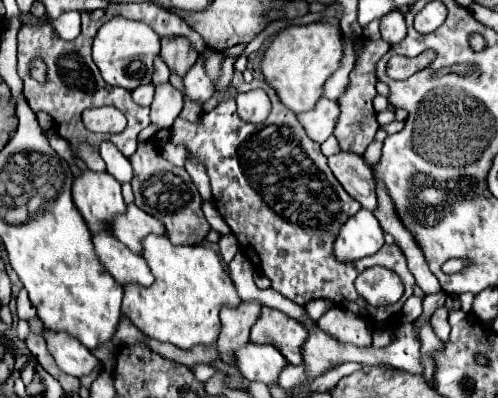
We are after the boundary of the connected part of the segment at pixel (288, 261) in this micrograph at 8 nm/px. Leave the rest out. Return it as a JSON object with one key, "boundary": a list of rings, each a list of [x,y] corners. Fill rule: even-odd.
{"boundary":[[[233,72],[229,90],[247,92],[253,88],[263,88],[271,98],[273,110],[265,122],[243,122],[237,116],[235,100],[229,98],[221,100],[209,114],[203,114],[201,124],[175,120],[171,140],[185,144],[189,154],[207,166],[217,212],[229,224],[251,264],[255,264],[257,270],[261,268],[261,272],[271,280],[273,290],[299,306],[305,306],[315,298],[327,298],[341,308],[353,310],[361,318],[369,318],[371,324],[377,324],[377,320],[393,324],[399,318],[405,300],[413,294],[415,284],[405,254],[399,246],[385,243],[377,254],[363,260],[351,264],[335,260],[333,242],[339,226],[361,206],[331,174],[319,144],[305,134],[297,116],[281,104],[277,92],[263,80],[247,84],[241,72]],[[373,266],[385,266],[401,276],[405,292],[399,302],[385,308],[373,308],[357,294],[353,286],[355,278]]]}

